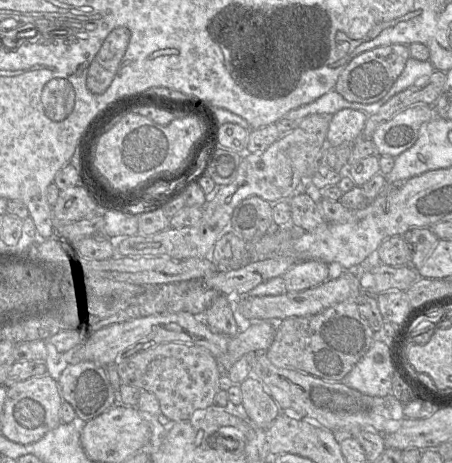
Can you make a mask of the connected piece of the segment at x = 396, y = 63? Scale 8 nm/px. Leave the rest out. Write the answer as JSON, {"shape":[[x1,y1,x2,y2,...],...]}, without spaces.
{"shape":[[405,44,383,45,366,50,349,62,341,72,334,89,351,102,376,102,389,91,404,70,409,57,409,47]]}

